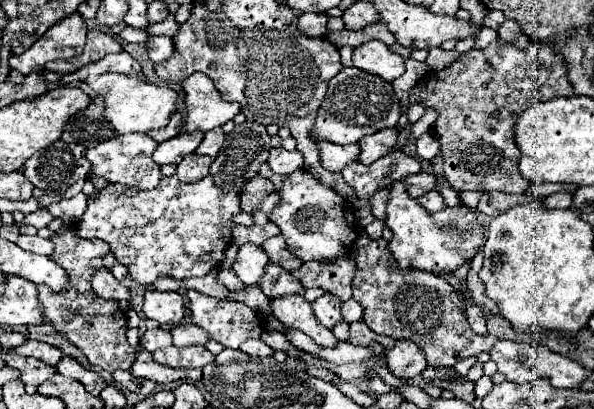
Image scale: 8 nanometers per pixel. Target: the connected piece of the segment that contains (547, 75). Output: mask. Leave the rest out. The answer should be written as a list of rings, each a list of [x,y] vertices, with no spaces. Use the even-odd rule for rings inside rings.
[[[503,40],[491,42],[485,50],[469,50],[461,54],[451,66],[439,72],[427,72],[427,82],[423,78],[421,86],[411,90],[409,106],[421,102],[427,108],[435,108],[439,118],[433,124],[433,130],[443,146],[443,164],[445,178],[455,190],[501,190],[507,194],[521,194],[529,190],[529,180],[521,176],[517,170],[519,164],[519,148],[513,138],[517,118],[533,106],[533,102],[541,102],[543,98],[559,98],[573,96],[573,88],[567,80],[567,72],[563,66],[563,56],[549,48],[543,42],[531,42],[529,48],[519,50],[513,44]]]

